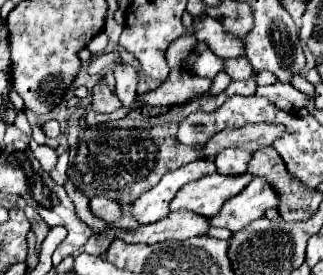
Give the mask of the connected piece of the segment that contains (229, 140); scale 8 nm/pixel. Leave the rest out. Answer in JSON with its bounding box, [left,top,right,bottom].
[202,124,284,158]

